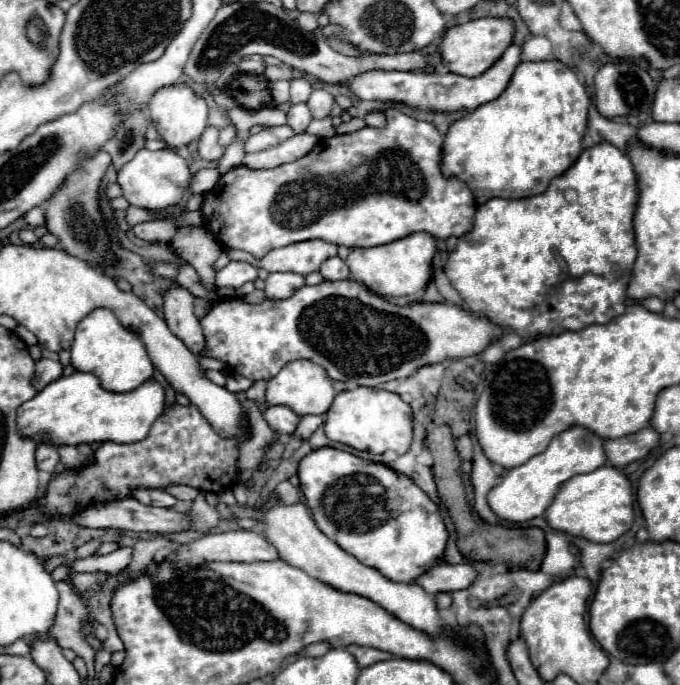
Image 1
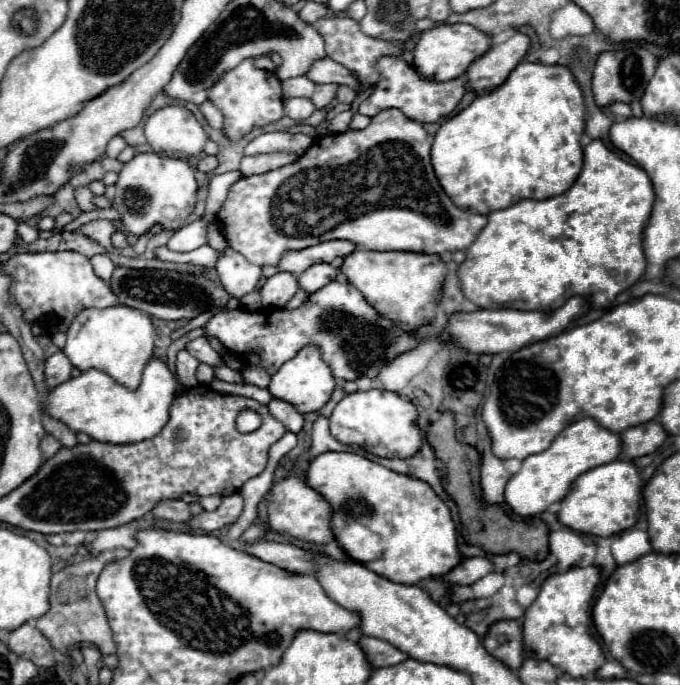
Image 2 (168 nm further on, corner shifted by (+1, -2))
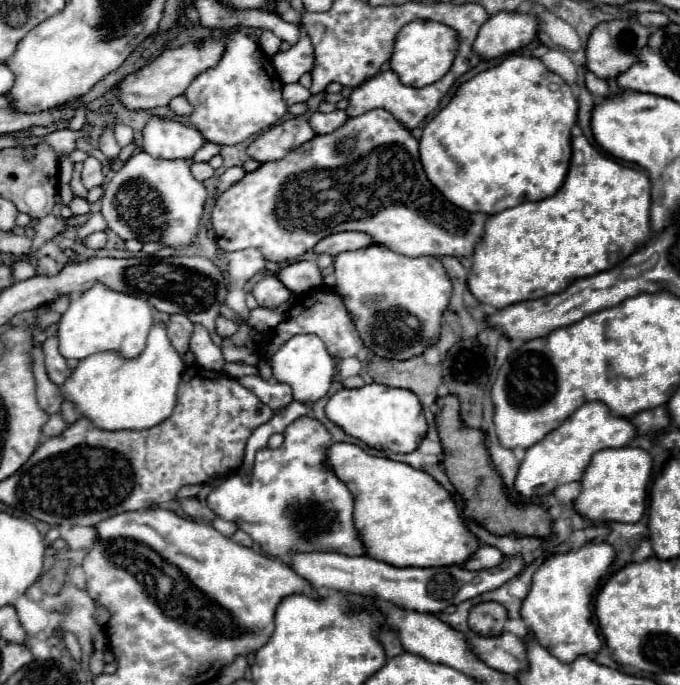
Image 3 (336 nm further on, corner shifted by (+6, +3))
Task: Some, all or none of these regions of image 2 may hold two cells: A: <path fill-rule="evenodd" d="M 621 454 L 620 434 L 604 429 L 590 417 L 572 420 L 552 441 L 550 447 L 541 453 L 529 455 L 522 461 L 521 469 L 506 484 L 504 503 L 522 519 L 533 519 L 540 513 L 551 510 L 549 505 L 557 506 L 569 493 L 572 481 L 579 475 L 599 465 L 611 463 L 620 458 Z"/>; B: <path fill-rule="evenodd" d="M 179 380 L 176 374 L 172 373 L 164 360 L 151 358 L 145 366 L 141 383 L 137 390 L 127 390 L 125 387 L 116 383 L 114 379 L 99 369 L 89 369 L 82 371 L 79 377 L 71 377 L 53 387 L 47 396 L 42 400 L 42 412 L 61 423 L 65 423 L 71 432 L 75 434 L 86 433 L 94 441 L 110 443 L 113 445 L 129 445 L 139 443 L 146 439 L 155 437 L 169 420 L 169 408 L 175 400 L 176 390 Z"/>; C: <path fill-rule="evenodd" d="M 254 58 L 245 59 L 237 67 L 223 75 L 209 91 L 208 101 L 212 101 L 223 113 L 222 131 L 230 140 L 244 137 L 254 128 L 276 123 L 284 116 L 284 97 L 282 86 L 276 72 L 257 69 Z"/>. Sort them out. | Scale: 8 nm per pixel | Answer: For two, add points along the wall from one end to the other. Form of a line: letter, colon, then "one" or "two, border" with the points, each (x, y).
A: one
B: one
C: one

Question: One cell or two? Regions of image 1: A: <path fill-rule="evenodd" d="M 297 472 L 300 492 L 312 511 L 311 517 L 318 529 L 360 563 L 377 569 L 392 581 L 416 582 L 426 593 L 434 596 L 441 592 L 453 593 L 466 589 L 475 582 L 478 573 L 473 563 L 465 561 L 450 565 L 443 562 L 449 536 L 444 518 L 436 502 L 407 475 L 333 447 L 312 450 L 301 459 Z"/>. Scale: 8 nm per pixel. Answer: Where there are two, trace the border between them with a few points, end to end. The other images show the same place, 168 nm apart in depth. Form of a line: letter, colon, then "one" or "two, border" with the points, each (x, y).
A: two, border (442, 562), (426, 570), (414, 581)

